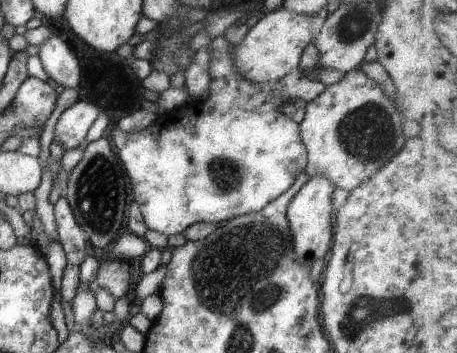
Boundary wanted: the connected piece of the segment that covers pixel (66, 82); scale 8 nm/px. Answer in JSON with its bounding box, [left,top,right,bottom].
[37,35,80,89]

